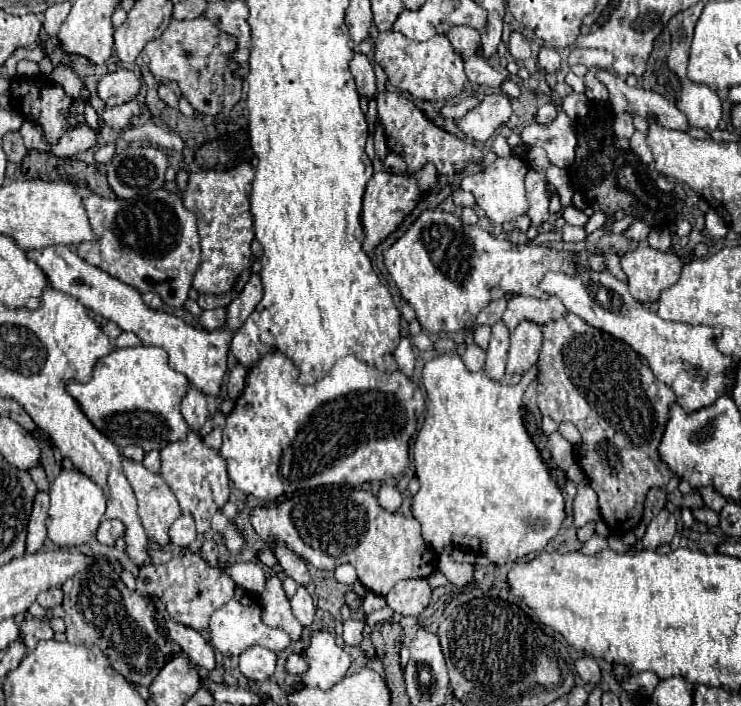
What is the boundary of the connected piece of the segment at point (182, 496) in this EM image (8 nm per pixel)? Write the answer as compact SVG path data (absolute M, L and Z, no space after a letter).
M189 434L181 442L167 444L161 450L161 476L179 500L181 512L191 514L197 522L197 532L203 534L211 526L211 518L219 512L229 498L227 464L223 456L201 442L201 434Z

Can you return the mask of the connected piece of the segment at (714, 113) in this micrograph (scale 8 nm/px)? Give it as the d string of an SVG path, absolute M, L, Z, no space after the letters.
M685 82L677 108L687 116L689 124L713 132L721 120L721 100L715 90L705 84Z

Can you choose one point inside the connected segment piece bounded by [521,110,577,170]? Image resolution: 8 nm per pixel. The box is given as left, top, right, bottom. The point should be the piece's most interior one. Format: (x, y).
(558, 139)

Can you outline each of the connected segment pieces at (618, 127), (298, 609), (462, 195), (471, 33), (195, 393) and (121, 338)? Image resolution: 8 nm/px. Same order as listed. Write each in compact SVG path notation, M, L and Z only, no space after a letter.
M627 112L617 114L617 116L615 116L613 130L615 130L615 136L617 136L617 138L631 138L633 132L635 132L635 126L633 126L633 122L631 122L631 114L627 114Z
M299 586L295 596L291 598L291 608L295 618L301 622L301 626L307 626L313 622L315 616L315 604L311 600L311 594L305 590L305 586Z
M457 188L457 190L453 192L453 202L455 202L455 206L475 206L473 194L471 194L471 192L465 192L465 190L461 190L461 188Z
M453 26L449 32L447 32L447 38L451 42L451 46L463 56L473 56L477 54L479 46L481 46L481 38L479 38L479 32L475 28L469 28L469 26Z
M189 386L189 388L187 388L187 396L185 396L183 402L181 402L181 414L183 414L183 418L187 420L187 424L189 424L191 428L199 430L199 428L205 424L207 416L209 416L205 394L203 394L201 390Z
M121 332L115 340L115 346L117 348L127 348L127 346L139 346L141 340L133 334L133 332Z

